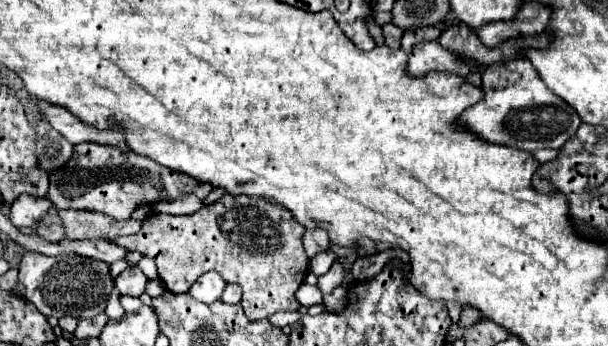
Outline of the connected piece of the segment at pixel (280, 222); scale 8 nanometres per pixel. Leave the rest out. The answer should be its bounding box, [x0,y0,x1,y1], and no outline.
[114,194,308,320]

